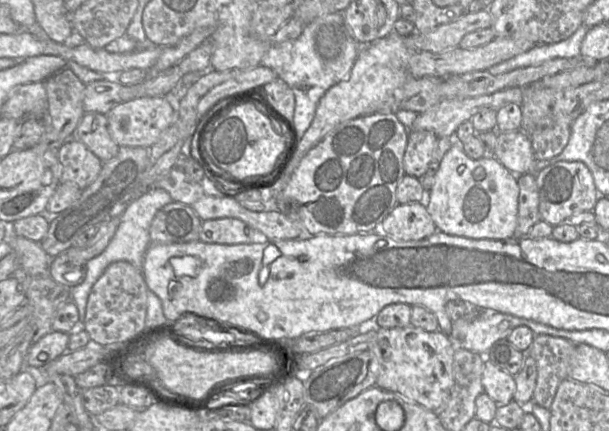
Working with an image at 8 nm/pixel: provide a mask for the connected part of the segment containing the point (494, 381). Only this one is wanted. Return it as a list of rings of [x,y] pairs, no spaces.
[[[490,361],[484,363],[482,385],[484,392],[496,402],[497,405],[510,403],[516,391],[514,376],[501,370]]]

